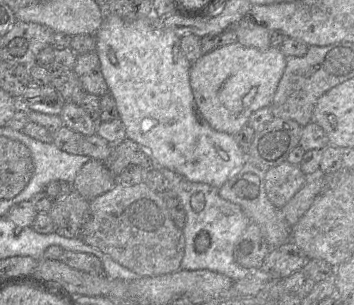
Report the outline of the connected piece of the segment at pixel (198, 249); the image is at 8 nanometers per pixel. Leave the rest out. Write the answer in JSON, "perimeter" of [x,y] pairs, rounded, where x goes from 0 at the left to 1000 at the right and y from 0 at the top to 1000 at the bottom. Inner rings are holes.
{"perimeter":[[[452,554],[486,607],[500,652],[525,695],[525,728],[514,751],[523,780],[523,830],[511,882],[534,889],[585,882],[633,898],[658,921],[686,915],[726,889],[684,875],[664,852],[664,810],[709,728],[681,679],[630,652],[605,610],[540,597],[480,554]]]}

